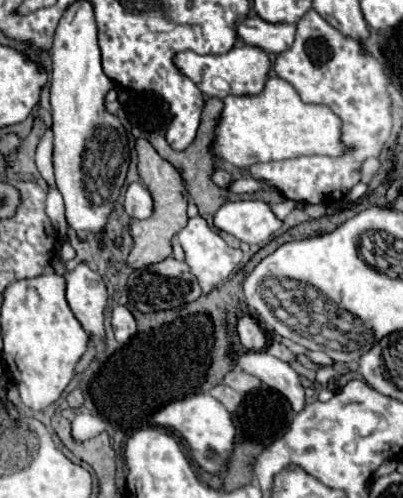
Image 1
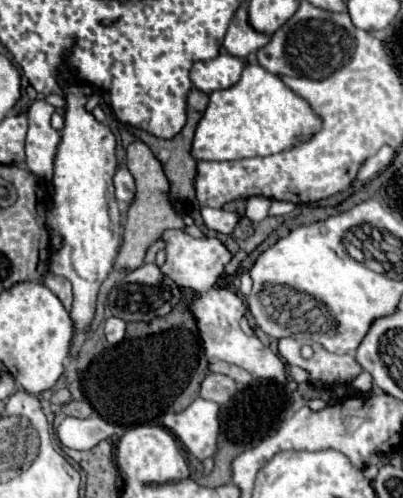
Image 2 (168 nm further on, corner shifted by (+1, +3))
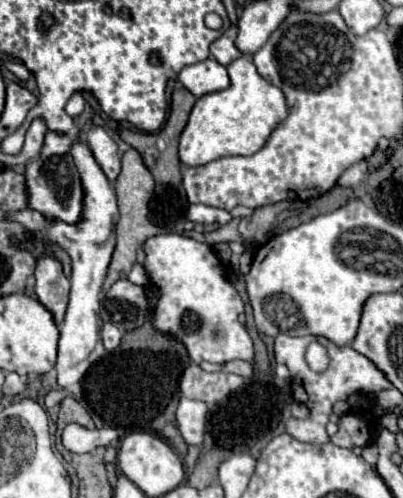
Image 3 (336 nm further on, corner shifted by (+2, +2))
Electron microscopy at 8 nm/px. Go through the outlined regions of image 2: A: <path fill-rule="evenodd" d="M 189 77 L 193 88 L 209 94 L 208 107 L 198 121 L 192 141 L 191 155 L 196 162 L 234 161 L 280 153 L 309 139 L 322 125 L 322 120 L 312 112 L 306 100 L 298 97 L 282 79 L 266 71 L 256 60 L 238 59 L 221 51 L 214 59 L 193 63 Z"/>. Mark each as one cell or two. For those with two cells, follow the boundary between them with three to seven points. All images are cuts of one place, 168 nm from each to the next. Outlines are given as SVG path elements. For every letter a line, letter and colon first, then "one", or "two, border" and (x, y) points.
A: two, border (248, 60), (243, 66), (239, 78), (233, 84), (226, 88), (213, 90), (209, 94)

